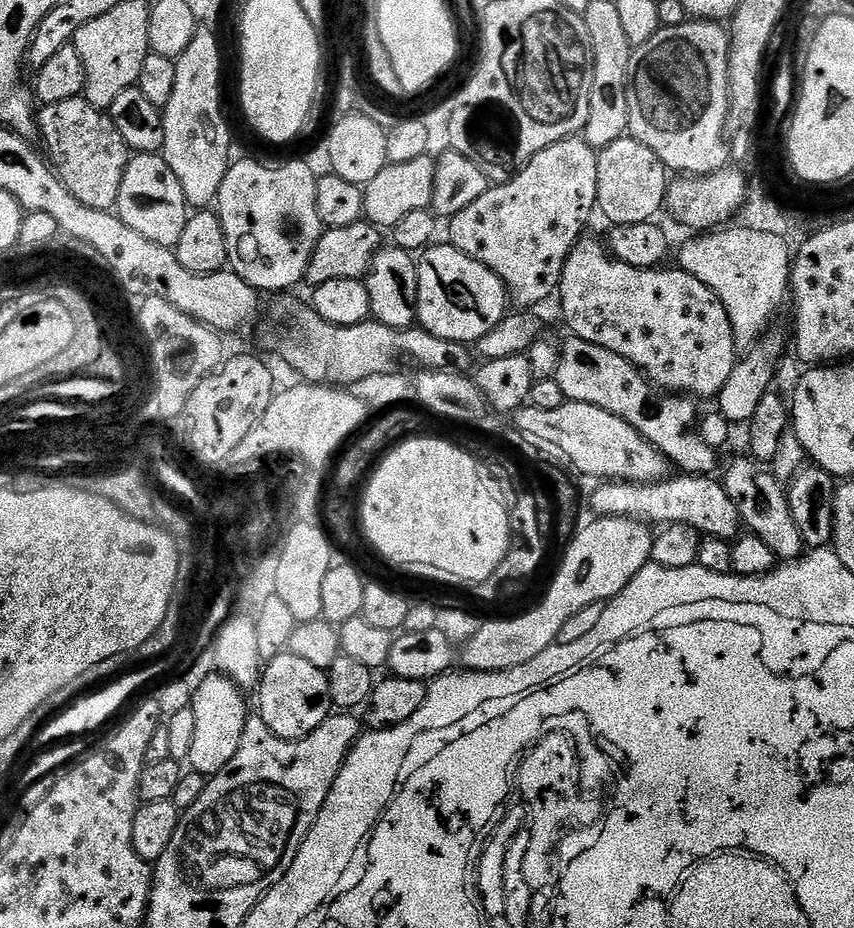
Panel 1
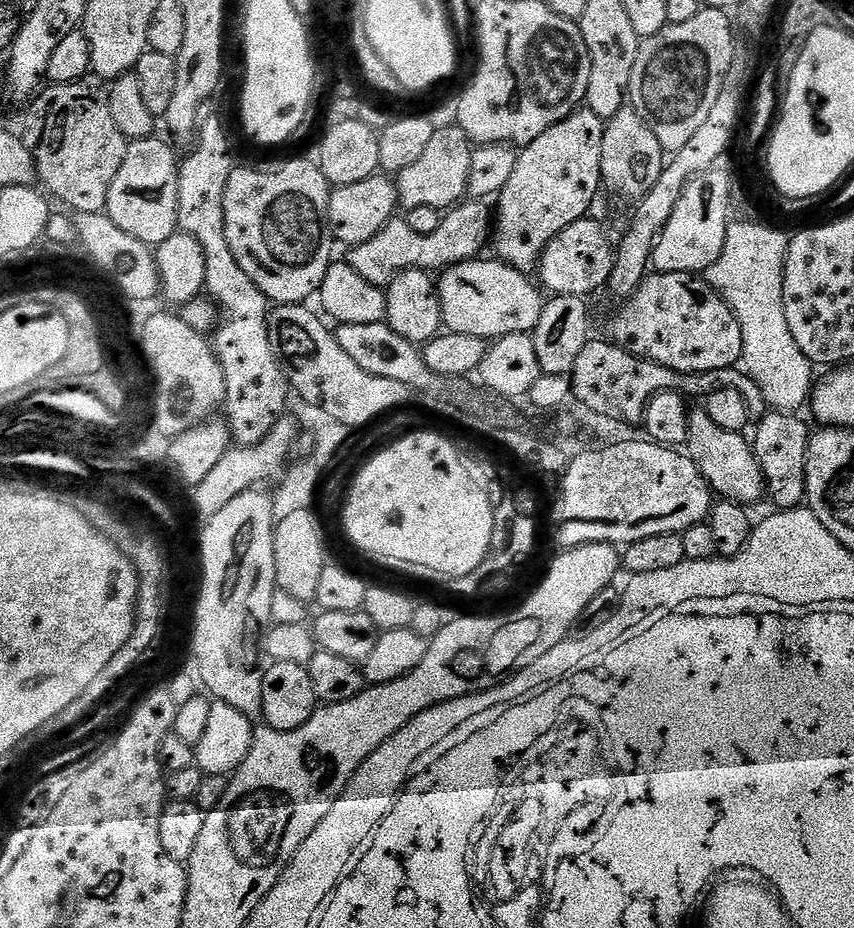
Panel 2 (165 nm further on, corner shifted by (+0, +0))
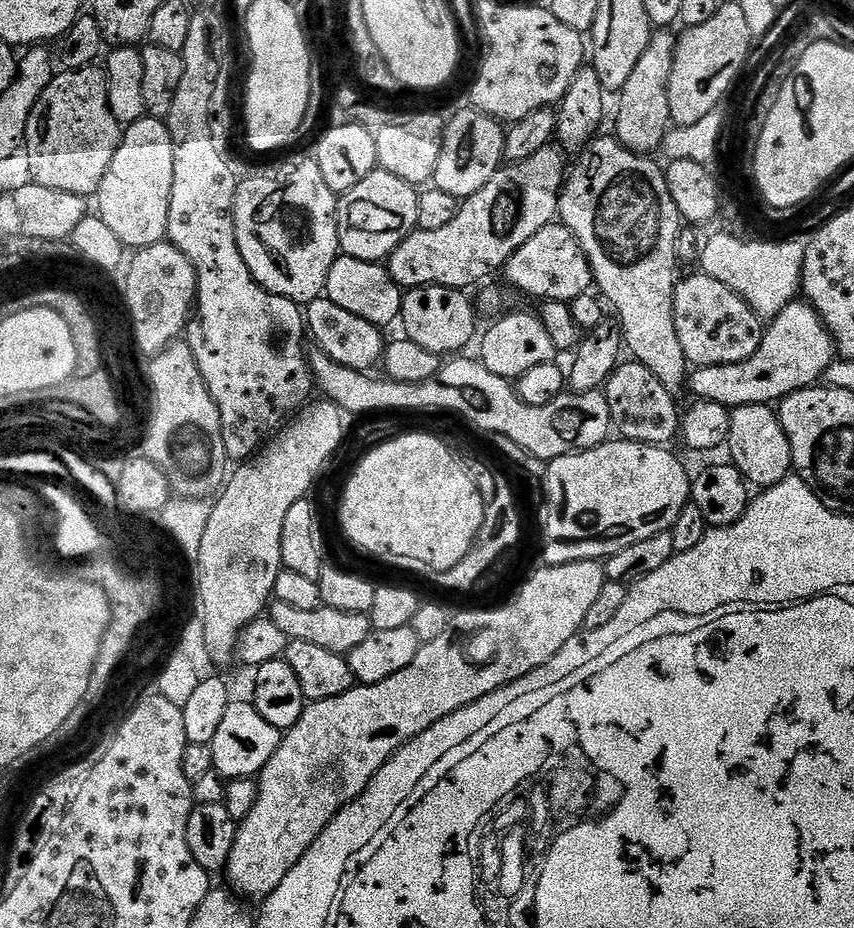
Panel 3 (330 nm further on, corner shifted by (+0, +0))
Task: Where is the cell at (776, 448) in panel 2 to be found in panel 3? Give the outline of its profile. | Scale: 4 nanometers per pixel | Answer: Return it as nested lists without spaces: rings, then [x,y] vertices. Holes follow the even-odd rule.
[[[751,404],[731,409],[732,429],[728,435],[726,452],[729,452],[731,463],[744,475],[745,481],[757,489],[773,488],[788,476],[793,475],[792,451],[790,438],[782,430],[782,422],[775,407],[767,404]]]

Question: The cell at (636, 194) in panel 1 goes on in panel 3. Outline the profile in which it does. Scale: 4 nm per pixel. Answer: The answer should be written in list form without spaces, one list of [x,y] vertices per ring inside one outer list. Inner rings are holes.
[[[668,30],[653,31],[650,46],[638,58],[638,66],[622,86],[618,93],[620,105],[616,108],[615,139],[631,152],[641,154],[656,154],[661,151],[664,140],[667,138],[672,115],[670,114],[670,98],[668,97],[668,71],[672,69],[672,53],[676,51],[677,37]]]

